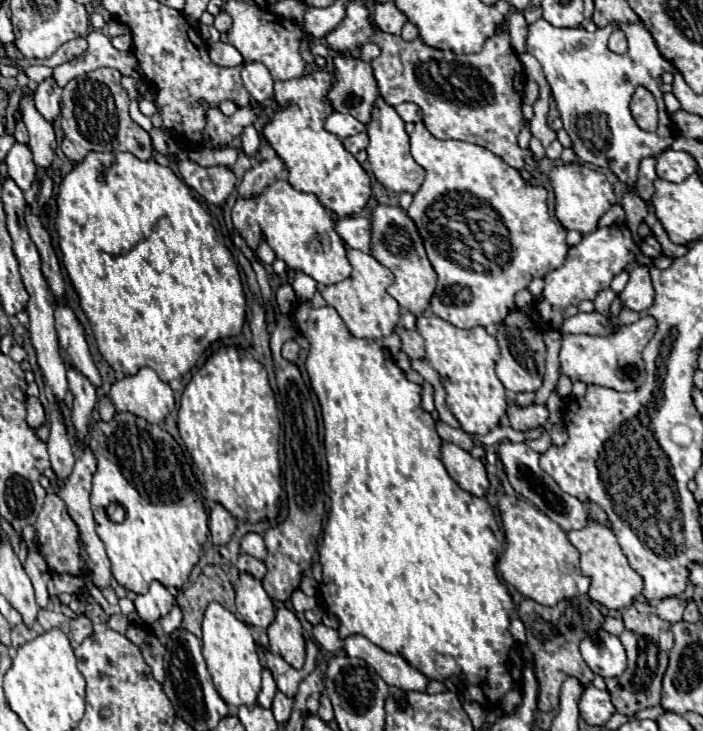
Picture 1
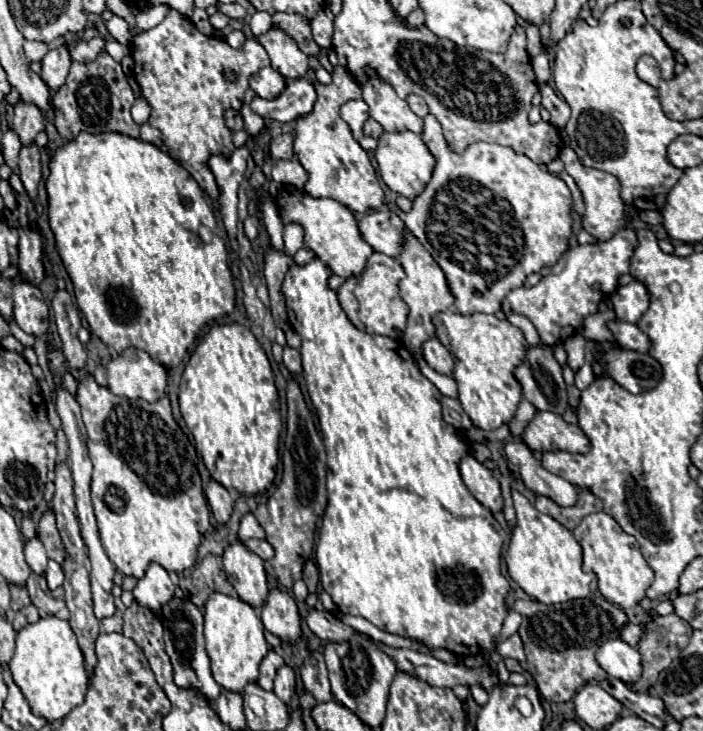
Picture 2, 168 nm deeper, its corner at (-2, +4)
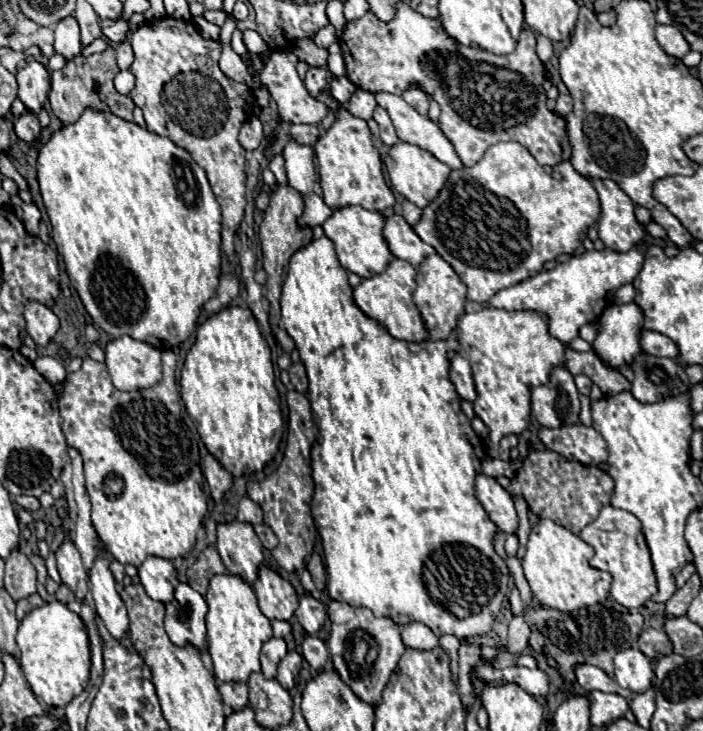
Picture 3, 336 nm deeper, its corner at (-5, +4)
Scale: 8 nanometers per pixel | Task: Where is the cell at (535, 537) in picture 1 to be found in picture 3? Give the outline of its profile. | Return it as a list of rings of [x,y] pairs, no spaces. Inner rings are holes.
[[[537,520],[535,526],[531,528],[527,540],[527,552],[521,564],[533,596],[543,606],[563,612],[573,612],[583,606],[603,604],[605,598],[609,596],[611,574],[591,568],[589,566],[591,556],[593,556],[593,548],[585,544],[577,534],[569,532],[567,528],[551,520]]]

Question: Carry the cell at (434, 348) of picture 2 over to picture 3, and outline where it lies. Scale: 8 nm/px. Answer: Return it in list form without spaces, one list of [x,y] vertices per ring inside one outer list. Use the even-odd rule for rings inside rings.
[[[461,354],[451,356],[449,362],[451,362],[451,366],[449,366],[449,380],[453,382],[457,394],[471,402],[475,398],[475,386],[473,386],[473,376],[471,376],[469,362]]]

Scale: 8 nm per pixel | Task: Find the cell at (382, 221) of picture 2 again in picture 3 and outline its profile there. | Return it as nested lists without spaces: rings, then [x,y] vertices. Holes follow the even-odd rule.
[[[391,214],[385,218],[383,238],[389,244],[389,250],[395,258],[407,260],[413,266],[421,264],[425,256],[435,252],[429,244],[423,244],[423,240],[413,232],[413,228],[399,214]]]

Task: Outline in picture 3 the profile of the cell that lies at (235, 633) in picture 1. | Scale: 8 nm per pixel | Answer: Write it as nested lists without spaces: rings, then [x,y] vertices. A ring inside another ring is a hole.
[[[221,574],[211,578],[205,600],[209,604],[209,612],[205,618],[209,656],[213,660],[213,670],[217,680],[247,682],[251,672],[261,672],[259,652],[261,646],[273,636],[269,620],[259,610],[253,588],[247,582],[243,582],[239,576]]]

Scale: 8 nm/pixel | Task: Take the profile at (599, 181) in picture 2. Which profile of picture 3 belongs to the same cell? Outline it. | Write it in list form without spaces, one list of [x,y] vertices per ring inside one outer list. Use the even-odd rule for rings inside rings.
[[[589,178],[593,182],[593,188],[599,194],[599,204],[601,204],[601,214],[597,220],[597,232],[599,238],[605,242],[607,248],[617,250],[617,252],[627,252],[631,246],[639,244],[643,238],[643,226],[635,220],[633,208],[635,204],[631,202],[631,198],[619,188],[619,184],[615,184],[615,180],[595,180]]]

